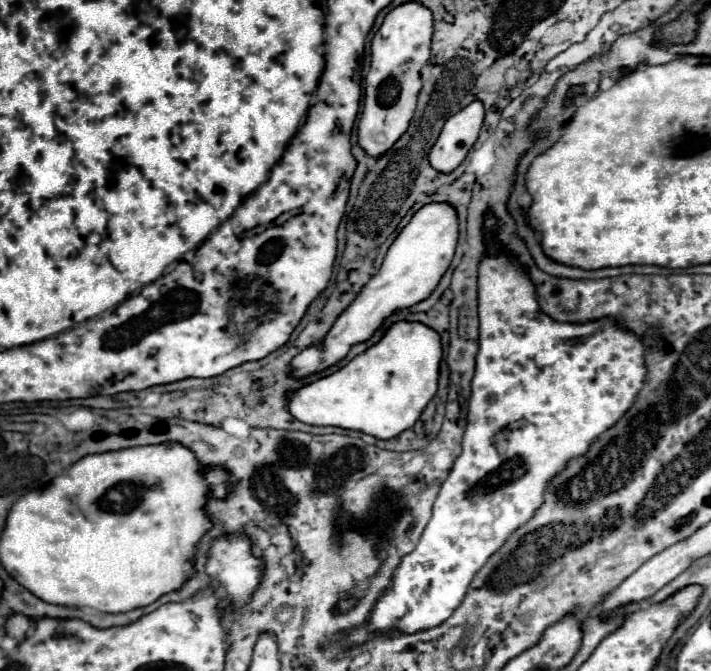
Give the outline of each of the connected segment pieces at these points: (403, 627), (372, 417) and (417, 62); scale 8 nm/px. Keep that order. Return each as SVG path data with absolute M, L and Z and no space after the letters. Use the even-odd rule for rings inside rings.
M489 244L489 248L491 248L491 256L487 256L479 264L479 322L481 322L479 342L481 342L481 346L479 346L479 354L477 354L477 370L475 370L475 376L473 376L473 400L469 400L469 418L467 418L469 422L467 422L465 436L463 436L463 452L455 460L455 466L453 466L449 478L441 484L437 500L433 504L431 520L427 522L415 550L401 558L399 566L393 570L389 588L385 588L383 594L379 596L379 600L373 604L367 622L347 630L337 640L337 644L343 650L363 646L367 640L375 638L379 632L387 634L391 630L397 630L397 632L405 632L405 634L415 634L415 632L423 632L423 630L435 628L441 622L445 622L455 612L455 608L461 604L473 576L485 564L485 560L505 544L507 536L511 536L511 532L515 532L515 528L519 528L519 524L525 524L537 512L539 504L543 504L543 488L547 486L551 476L555 476L555 472L561 472L563 464L567 464L567 460L587 452L591 440L595 440L595 436L599 436L599 432L605 432L607 428L611 428L611 424L615 424L615 420L619 420L619 416L623 416L623 412L627 412L627 408L631 408L639 388L643 386L645 368L643 368L643 344L639 344L639 336L627 336L627 332L619 332L619 328L615 328L615 324L607 324L607 320L587 322L587 324L555 324L555 320L551 320L549 316L543 316L543 312L539 312L539 304L535 300L535 288L531 288L531 280L525 276L523 268L515 260L509 260L501 254L495 254L497 252L495 244ZM521 420L525 420L521 426L511 428L505 434L505 440L507 440L505 450L499 448L495 444L495 434L501 428L505 428L513 422L521 422Z
M397 322L385 332L385 336L375 346L355 356L347 366L343 366L335 374L319 378L317 382L311 382L303 386L301 390L293 392L291 394L291 414L305 424L359 430L379 440L395 438L419 420L421 412L425 410L429 400L435 396L441 358L443 358L441 338L433 328L427 328L421 322Z
M419 2L393 8L371 40L371 70L365 78L365 106L359 118L359 146L373 158L383 156L409 128L421 90L421 68L431 52L431 12Z

